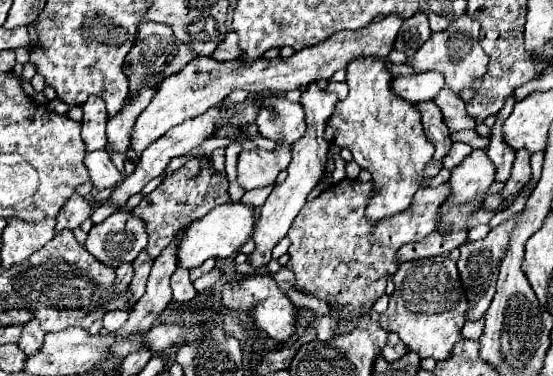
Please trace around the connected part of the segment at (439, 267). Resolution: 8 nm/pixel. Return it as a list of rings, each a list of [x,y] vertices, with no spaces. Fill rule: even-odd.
[[[443,255],[415,259],[397,269],[393,283],[395,291],[389,297],[389,309],[379,319],[381,327],[389,333],[397,333],[401,341],[411,351],[417,351],[423,359],[449,359],[455,343],[463,339],[461,329],[465,325],[465,313],[469,307],[457,263]]]

